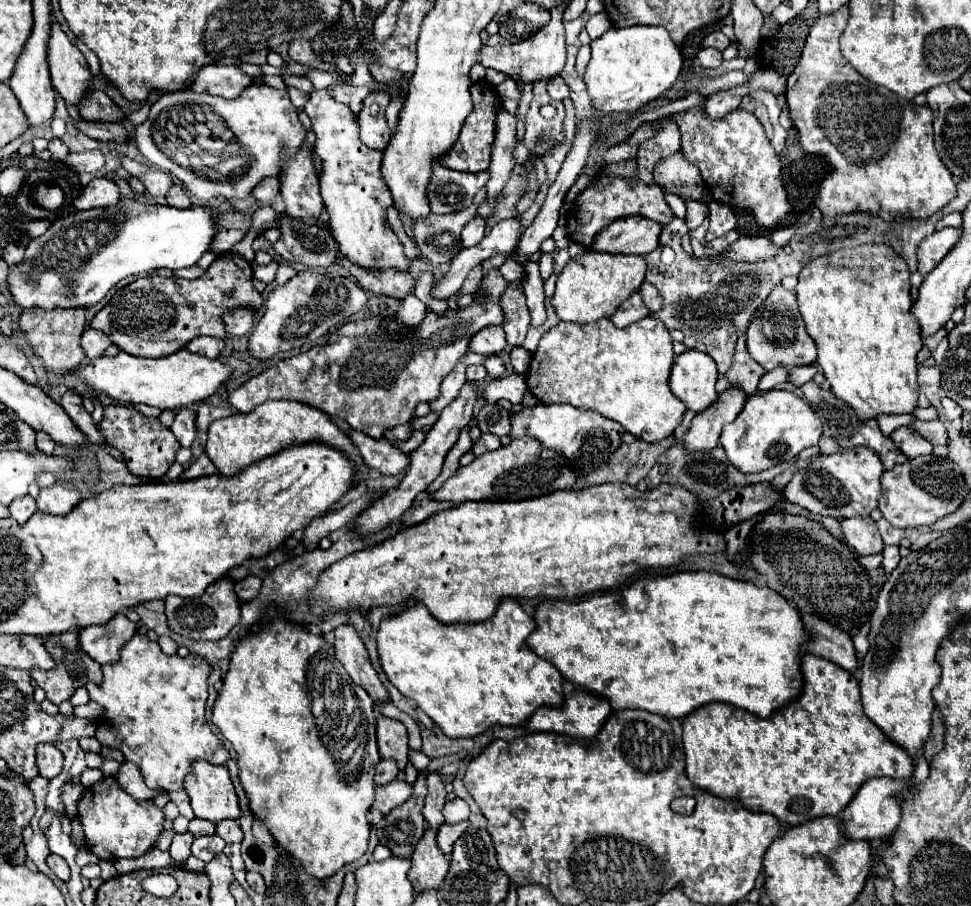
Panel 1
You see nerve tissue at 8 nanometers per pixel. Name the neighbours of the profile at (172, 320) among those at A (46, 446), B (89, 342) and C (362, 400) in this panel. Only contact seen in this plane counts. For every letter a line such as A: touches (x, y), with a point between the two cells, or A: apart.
A: apart
B: touches (102, 332)
C: apart

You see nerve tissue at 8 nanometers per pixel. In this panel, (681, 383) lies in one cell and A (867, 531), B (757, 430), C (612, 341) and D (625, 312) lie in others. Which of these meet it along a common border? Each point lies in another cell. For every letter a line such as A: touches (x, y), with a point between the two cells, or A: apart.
A: apart
B: apart
C: touches (671, 388)
D: apart

